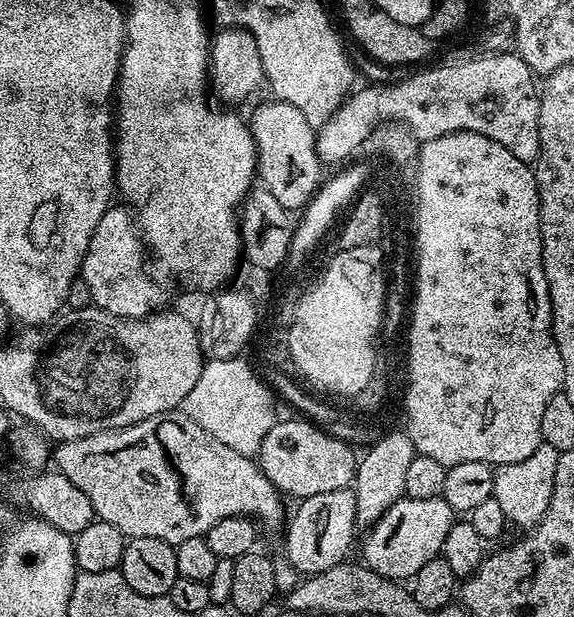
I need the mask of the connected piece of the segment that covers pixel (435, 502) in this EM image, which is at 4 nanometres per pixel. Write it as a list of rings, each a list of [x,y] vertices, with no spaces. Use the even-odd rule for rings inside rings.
[[[440,496],[435,498],[411,498],[395,502],[382,517],[364,534],[361,556],[366,568],[388,580],[408,581],[415,573],[431,562],[431,558],[441,555],[441,547],[447,538],[447,530],[455,522],[451,506]]]

